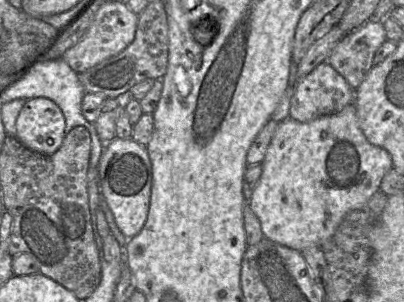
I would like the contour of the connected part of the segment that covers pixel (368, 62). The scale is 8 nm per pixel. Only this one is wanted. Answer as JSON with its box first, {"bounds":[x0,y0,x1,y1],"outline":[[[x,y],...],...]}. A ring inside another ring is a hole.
{"bounds":[326,19,386,91],"outline":[[[370,19],[358,29],[345,34],[326,61],[356,91],[374,66],[375,52],[386,40],[382,21]]]}

